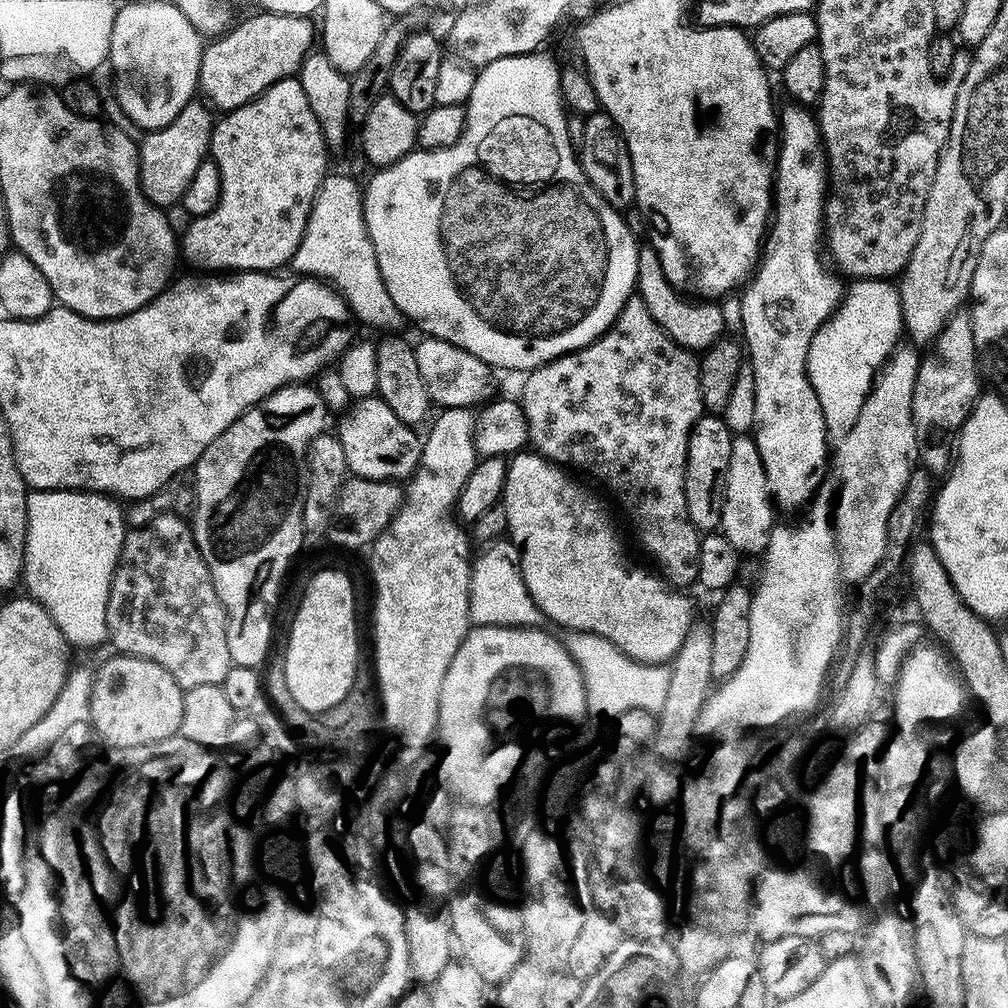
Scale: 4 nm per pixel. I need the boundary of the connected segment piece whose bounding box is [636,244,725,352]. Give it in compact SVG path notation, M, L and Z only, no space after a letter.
M645 244L639 247L637 295L650 310L651 316L679 345L691 352L703 352L725 333L721 305L715 301L689 300L682 297L665 277L656 249Z

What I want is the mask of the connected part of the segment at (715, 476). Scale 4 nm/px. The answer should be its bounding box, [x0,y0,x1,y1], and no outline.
[684,414,733,534]

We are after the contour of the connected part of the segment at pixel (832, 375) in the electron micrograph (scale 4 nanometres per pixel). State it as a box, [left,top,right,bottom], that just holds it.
[808,279,904,442]

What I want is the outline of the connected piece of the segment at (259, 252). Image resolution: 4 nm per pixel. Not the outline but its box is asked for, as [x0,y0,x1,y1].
[182,78,330,274]

